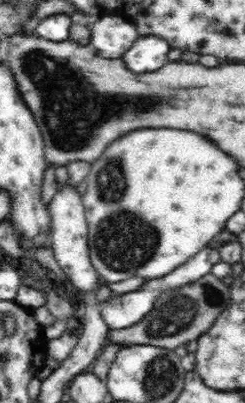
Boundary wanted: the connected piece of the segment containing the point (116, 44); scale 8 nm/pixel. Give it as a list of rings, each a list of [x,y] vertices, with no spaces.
[[[118,16],[100,18],[91,26],[94,26],[92,44],[100,50],[102,58],[122,58],[122,54],[130,50],[132,42],[138,38],[138,30]]]

